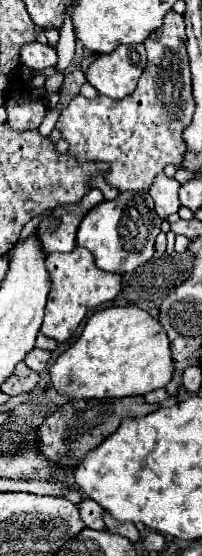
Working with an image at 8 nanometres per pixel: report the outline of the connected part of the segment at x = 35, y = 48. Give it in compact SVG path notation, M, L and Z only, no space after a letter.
M32 42L32 44L26 44L20 48L20 62L34 70L52 68L56 64L56 50L46 44Z

